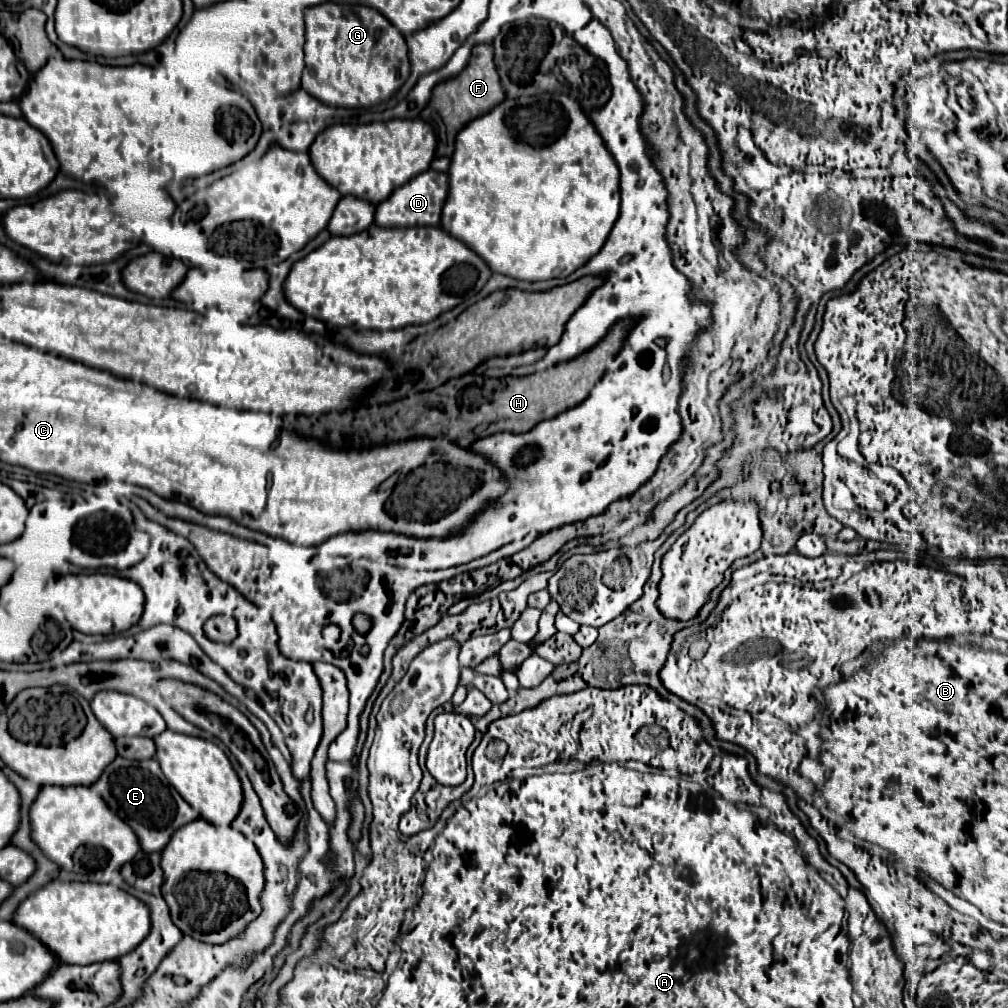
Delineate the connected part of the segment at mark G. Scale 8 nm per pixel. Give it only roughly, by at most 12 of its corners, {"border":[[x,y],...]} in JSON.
{"border":[[375,8],[305,12],[301,88],[343,108],[409,76],[403,34]]}

